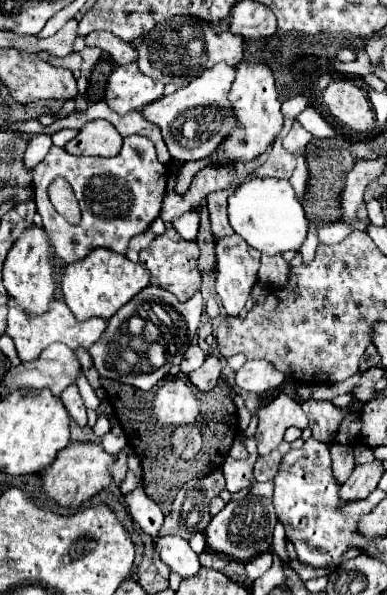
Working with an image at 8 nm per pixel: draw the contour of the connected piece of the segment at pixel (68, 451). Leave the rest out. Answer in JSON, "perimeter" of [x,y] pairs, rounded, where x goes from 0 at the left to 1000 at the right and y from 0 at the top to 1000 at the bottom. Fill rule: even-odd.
{"perimeter":[[[183,741],[163,758],[152,758],[147,771],[137,775],[137,782],[106,795],[111,825],[121,829],[121,835],[142,839],[158,849],[204,852],[214,842],[225,842],[230,835],[251,832],[256,825],[266,825],[271,818],[287,815],[292,802],[287,802],[282,785],[297,782],[297,778],[302,778],[297,765],[276,761],[266,755],[266,748]]]}

